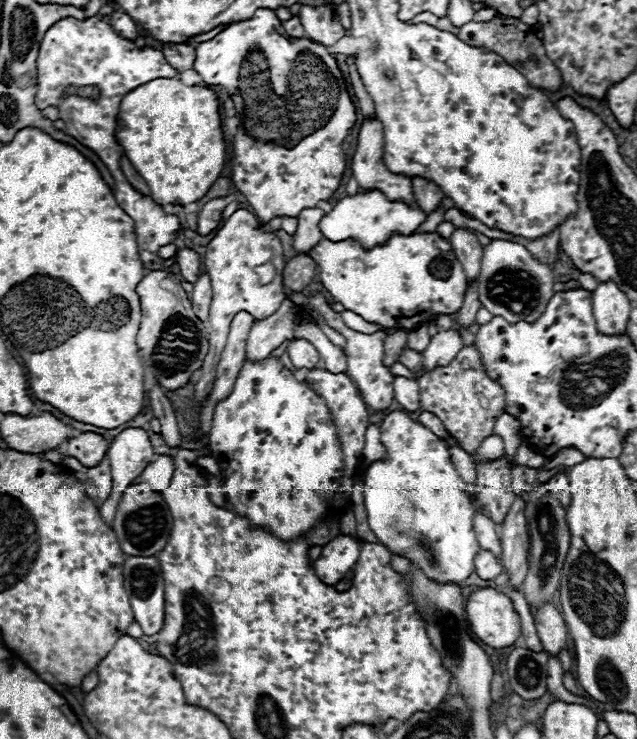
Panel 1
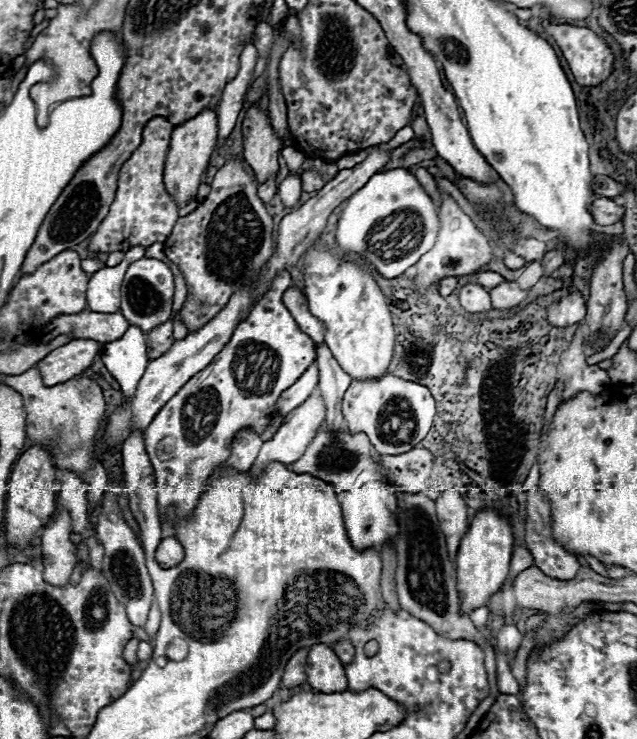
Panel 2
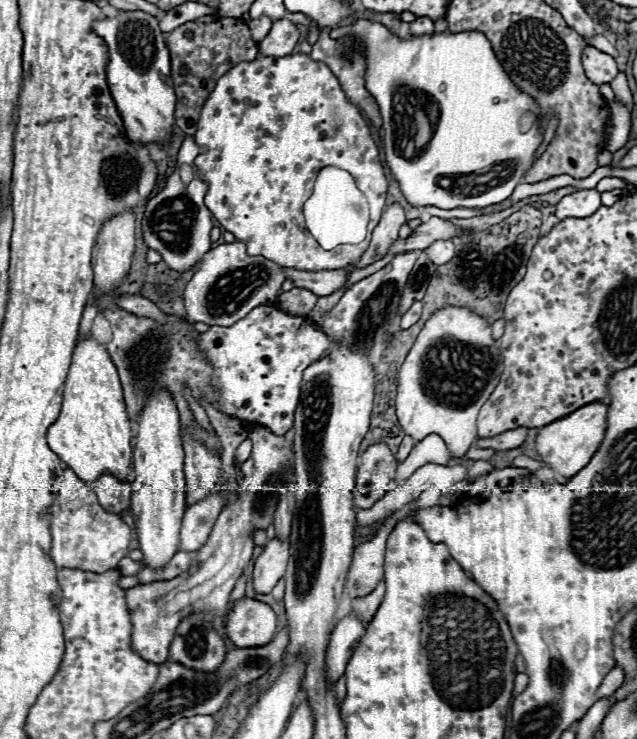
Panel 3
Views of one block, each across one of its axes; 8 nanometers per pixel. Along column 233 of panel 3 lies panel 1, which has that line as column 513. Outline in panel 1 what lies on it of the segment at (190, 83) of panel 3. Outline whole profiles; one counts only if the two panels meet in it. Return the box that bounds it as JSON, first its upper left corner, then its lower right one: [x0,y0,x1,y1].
[458,16,562,92]

